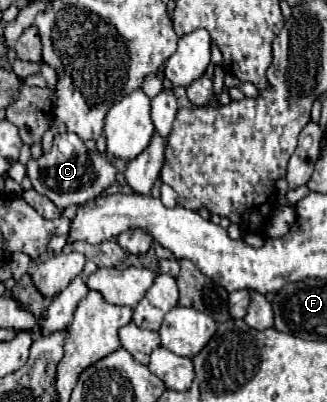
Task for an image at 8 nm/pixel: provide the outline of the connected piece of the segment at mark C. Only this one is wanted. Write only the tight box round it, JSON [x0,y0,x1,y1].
[27,134,115,208]

